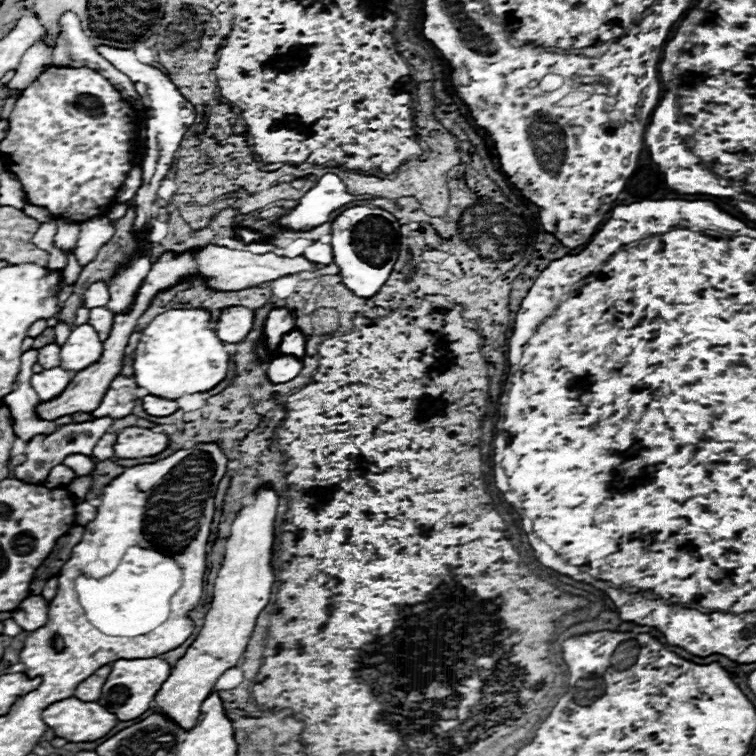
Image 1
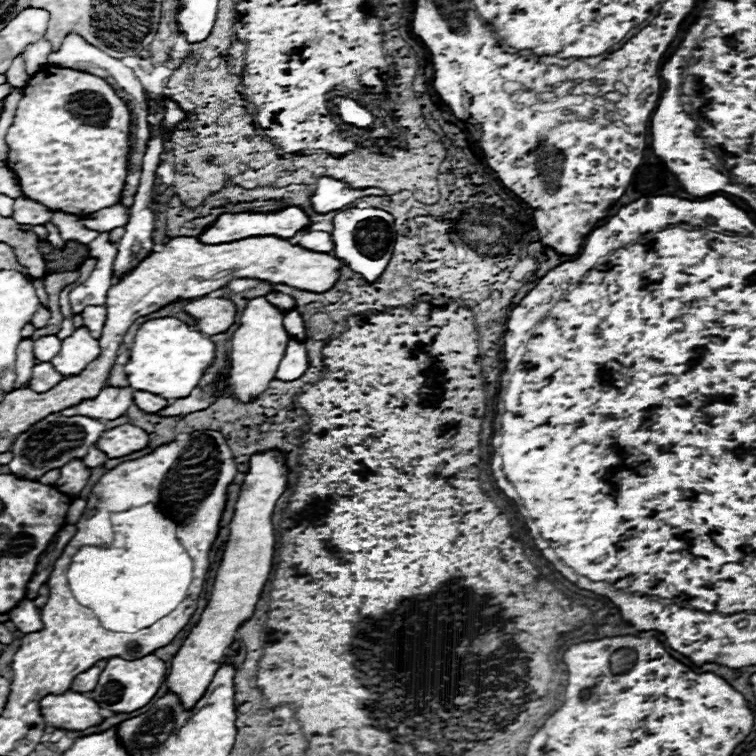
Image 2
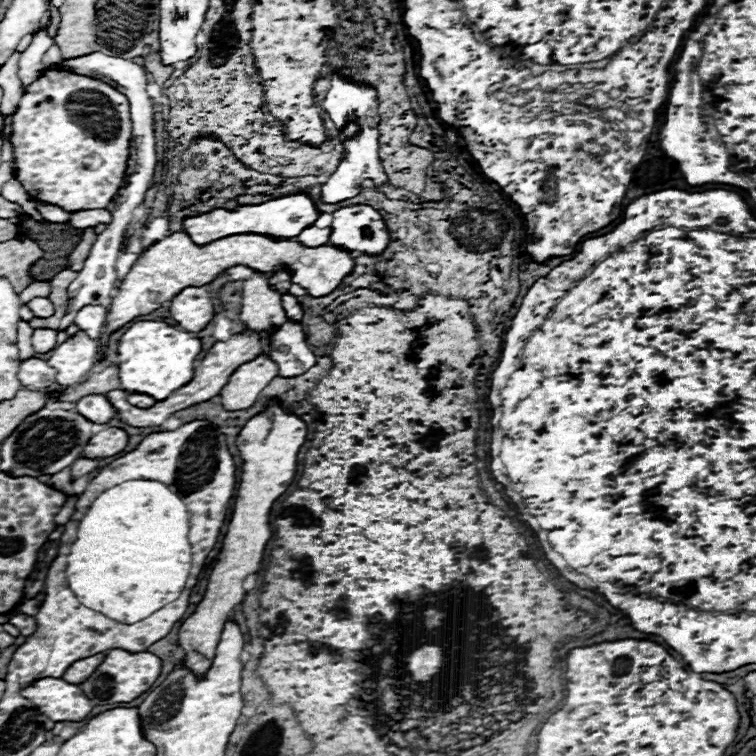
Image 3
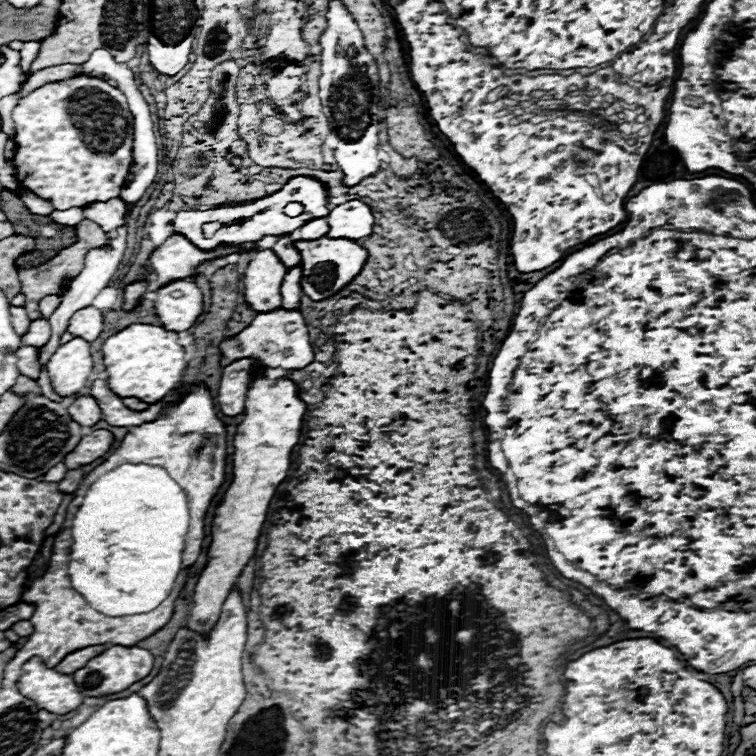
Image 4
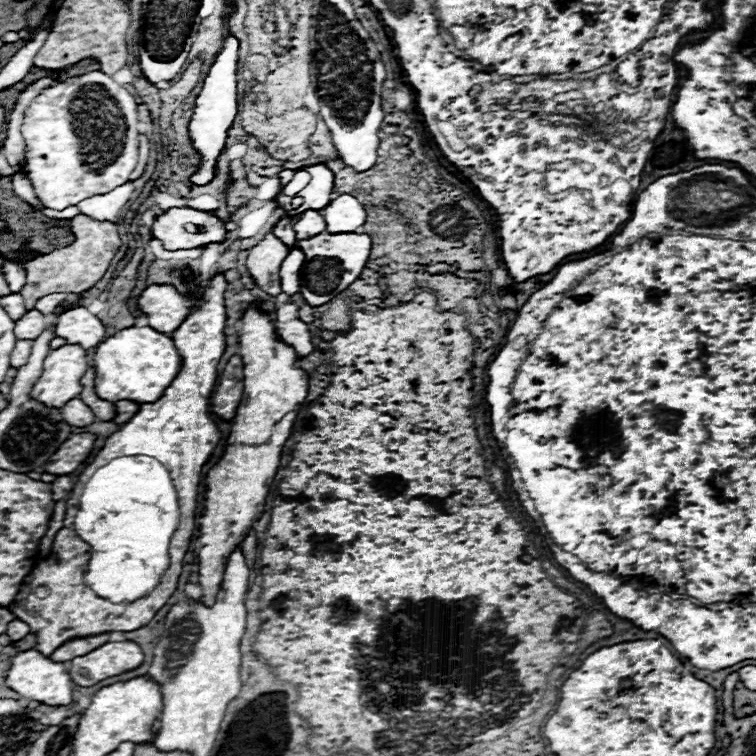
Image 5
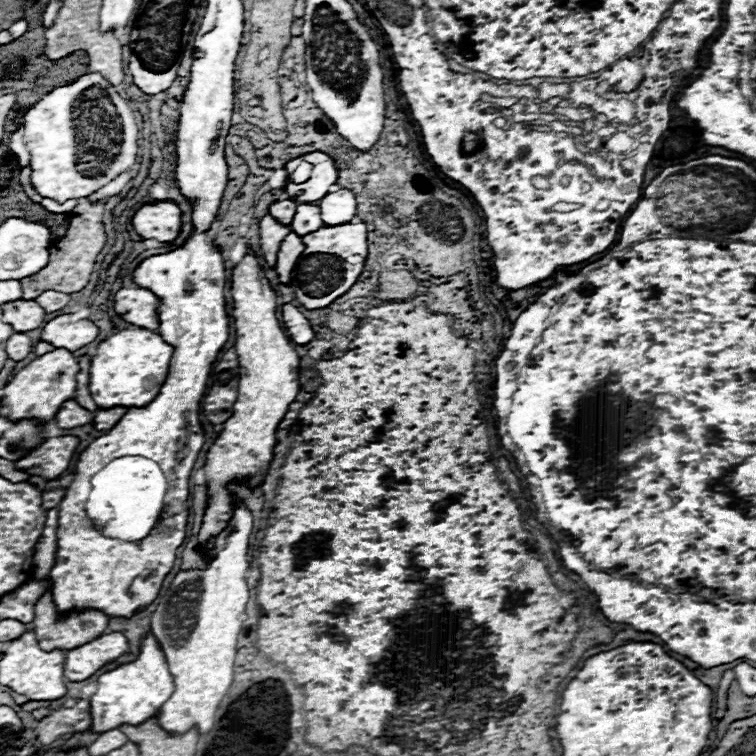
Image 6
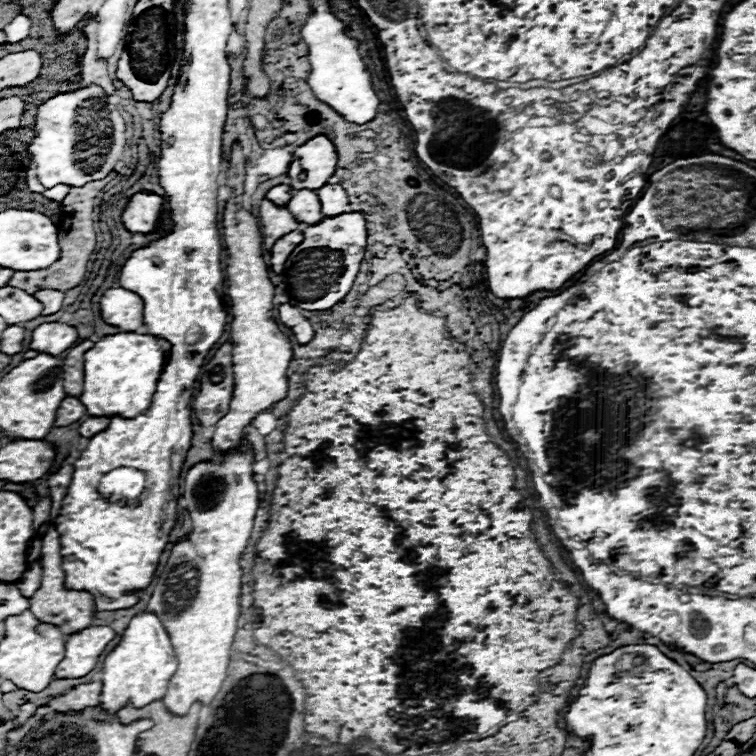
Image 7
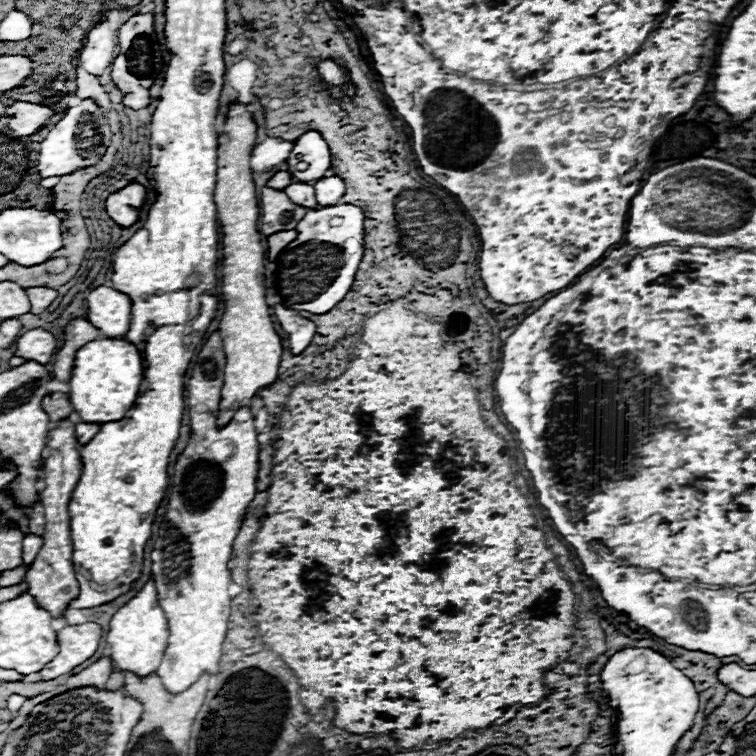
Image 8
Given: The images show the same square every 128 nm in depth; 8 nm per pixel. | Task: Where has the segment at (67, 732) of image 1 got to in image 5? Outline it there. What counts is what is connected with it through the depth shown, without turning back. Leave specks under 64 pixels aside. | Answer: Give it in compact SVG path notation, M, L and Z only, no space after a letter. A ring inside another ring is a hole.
M36 650L22 652L12 660L12 668L8 670L8 688L26 700L44 702L46 706L66 706L72 702L72 678L68 674L68 664L56 664Z

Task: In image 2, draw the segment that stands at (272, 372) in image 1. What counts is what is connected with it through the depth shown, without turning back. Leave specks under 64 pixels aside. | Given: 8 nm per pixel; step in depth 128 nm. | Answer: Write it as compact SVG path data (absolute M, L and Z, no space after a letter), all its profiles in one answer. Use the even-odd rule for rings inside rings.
M292 340L288 342L288 348L286 348L286 354L284 354L284 360L280 362L280 368L276 372L276 380L284 380L284 382L290 382L290 380L296 380L300 378L306 368L308 368L308 360L306 360L306 348L304 348L304 342L298 342L298 340Z

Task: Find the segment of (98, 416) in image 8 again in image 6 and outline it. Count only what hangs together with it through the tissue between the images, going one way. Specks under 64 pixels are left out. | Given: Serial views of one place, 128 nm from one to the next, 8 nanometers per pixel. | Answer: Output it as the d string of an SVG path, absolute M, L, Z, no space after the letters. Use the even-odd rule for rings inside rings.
M146 328L120 330L98 344L96 356L90 360L90 394L100 408L114 406L146 406L150 404L168 376L174 346L158 332Z

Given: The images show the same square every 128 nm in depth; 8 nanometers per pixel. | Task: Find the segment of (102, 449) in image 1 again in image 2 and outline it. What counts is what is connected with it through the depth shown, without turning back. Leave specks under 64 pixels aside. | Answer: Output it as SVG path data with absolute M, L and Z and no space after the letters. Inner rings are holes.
M92 446L90 450L88 450L88 456L84 456L84 462L86 462L86 466L90 466L90 468L96 468L96 466L102 466L104 462L108 462L110 458L100 450L100 448L96 448L96 446Z

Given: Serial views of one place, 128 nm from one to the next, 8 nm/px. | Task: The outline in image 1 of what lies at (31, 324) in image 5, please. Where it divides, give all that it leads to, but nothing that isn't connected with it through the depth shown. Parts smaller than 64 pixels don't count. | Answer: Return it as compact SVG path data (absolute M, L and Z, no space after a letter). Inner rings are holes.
M48 344L38 350L38 364L42 368L56 368L60 366L60 346Z

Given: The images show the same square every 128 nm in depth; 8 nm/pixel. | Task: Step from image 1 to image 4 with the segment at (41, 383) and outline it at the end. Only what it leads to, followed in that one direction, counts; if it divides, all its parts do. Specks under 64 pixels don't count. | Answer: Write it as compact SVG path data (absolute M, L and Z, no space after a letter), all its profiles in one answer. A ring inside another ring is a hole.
M22 346L16 350L16 356L18 356L18 370L22 376L28 376L30 380L38 380L40 378L40 372L42 372L42 366L38 362L38 350L32 348L32 346Z

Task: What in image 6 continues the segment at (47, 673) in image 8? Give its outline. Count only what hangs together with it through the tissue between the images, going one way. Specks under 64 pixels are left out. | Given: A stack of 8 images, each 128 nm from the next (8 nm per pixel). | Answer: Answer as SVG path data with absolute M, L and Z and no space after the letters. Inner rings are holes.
M112 632L100 636L100 640L92 640L92 644L84 644L80 648L66 652L64 676L70 682L82 682L98 672L108 662L116 662L120 656L130 652L130 644L124 634Z

